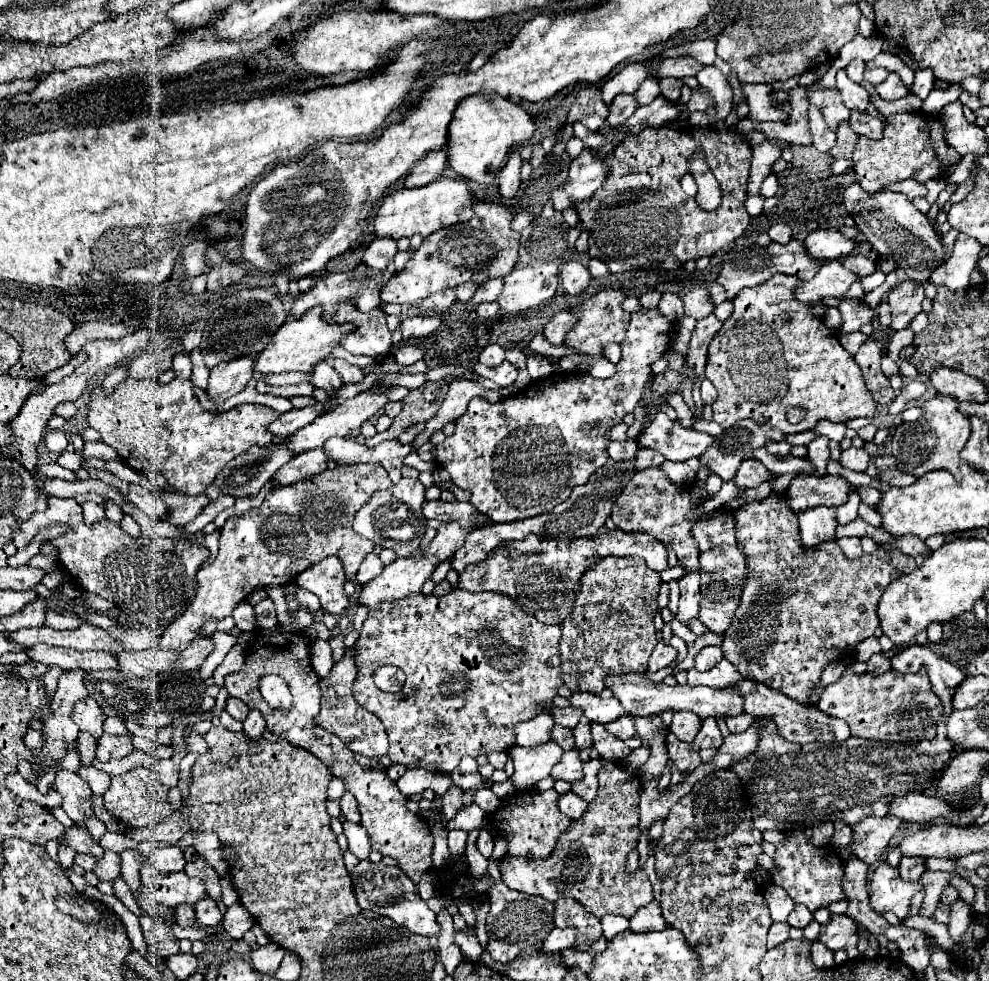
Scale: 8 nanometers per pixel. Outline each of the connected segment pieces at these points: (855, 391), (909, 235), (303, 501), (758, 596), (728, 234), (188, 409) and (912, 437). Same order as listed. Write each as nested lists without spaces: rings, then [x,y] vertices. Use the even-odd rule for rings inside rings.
[[[774,274],[766,284],[744,288],[732,300],[734,312],[714,336],[706,362],[706,378],[718,392],[712,412],[722,428],[730,428],[736,420],[750,418],[788,434],[812,430],[822,418],[844,422],[876,414],[876,402],[852,354],[842,348],[838,336],[812,312],[814,306],[824,306],[824,300],[796,300],[794,292],[800,284],[804,284],[804,280],[796,276]],[[794,406],[806,412],[798,424],[790,424],[786,418],[788,408]]]
[[[852,184],[844,192],[844,206],[854,216],[856,226],[866,236],[866,240],[882,254],[896,262],[908,278],[916,282],[926,282],[930,272],[938,268],[944,260],[944,240],[942,234],[934,228],[934,224],[926,218],[926,214],[918,212],[912,202],[894,192],[866,192],[860,184]]]
[[[382,464],[338,466],[336,470],[324,470],[322,474],[304,478],[292,486],[276,486],[266,494],[258,508],[252,508],[242,516],[230,516],[220,530],[216,560],[196,574],[198,592],[192,606],[166,628],[158,648],[186,648],[208,618],[222,620],[230,616],[234,606],[254,588],[290,584],[300,572],[326,556],[338,556],[344,564],[346,580],[354,580],[362,560],[374,550],[370,540],[352,532],[350,524],[354,512],[372,496],[372,492],[384,490],[390,484]]]
[[[772,492],[764,500],[748,500],[742,504],[736,510],[736,528],[736,536],[738,542],[742,542],[742,552],[746,552],[750,572],[734,624],[730,624],[730,628],[724,632],[724,656],[744,678],[762,678],[766,686],[806,704],[808,694],[818,684],[822,670],[832,660],[842,660],[842,656],[844,660],[846,655],[848,658],[849,652],[853,658],[856,646],[874,634],[878,628],[874,608],[882,590],[886,584],[890,584],[890,580],[912,572],[916,562],[914,558],[906,556],[906,564],[902,564],[902,552],[882,548],[870,556],[864,554],[856,560],[848,560],[836,542],[822,544],[822,548],[814,552],[802,552],[802,544],[798,544],[798,518],[794,512],[790,512],[788,502],[780,492]]]
[[[660,126],[660,128],[644,128],[644,130],[642,130],[640,134],[636,134],[636,136],[628,136],[620,146],[614,148],[614,152],[612,152],[612,156],[610,156],[610,160],[608,160],[608,174],[606,174],[606,184],[602,186],[602,190],[596,192],[590,200],[580,202],[580,204],[576,206],[576,212],[578,212],[578,216],[580,216],[580,224],[582,224],[582,228],[586,228],[588,234],[590,234],[590,238],[588,238],[588,254],[590,254],[590,258],[602,260],[602,262],[610,268],[610,272],[626,272],[626,270],[638,270],[638,268],[676,270],[676,268],[682,268],[688,260],[696,262],[696,260],[702,258],[702,256],[712,256],[712,254],[716,254],[718,250],[733,245],[738,236],[746,230],[746,226],[750,224],[750,214],[748,214],[744,202],[746,202],[746,180],[748,180],[748,170],[750,170],[750,160],[752,160],[752,148],[750,148],[748,142],[744,142],[744,140],[738,138],[738,136],[740,136],[740,134],[734,134],[734,130],[728,130],[728,132],[726,132],[726,130],[718,130],[718,128],[696,128],[696,126],[688,126],[688,128],[684,128],[684,130],[670,130],[670,128],[666,128],[666,126]],[[694,148],[702,148],[706,154],[712,156],[712,174],[716,176],[716,180],[718,180],[718,184],[720,184],[720,188],[722,188],[722,204],[720,204],[718,212],[702,212],[702,210],[694,204],[694,200],[688,198],[688,196],[682,192],[682,188],[680,188],[680,180],[682,180],[684,172],[688,172],[690,160],[692,160],[694,152],[696,152]]]
[[[152,378],[144,380],[126,380],[120,382],[114,394],[104,396],[102,388],[96,386],[90,396],[90,410],[88,410],[88,424],[90,428],[102,434],[102,442],[116,448],[122,462],[130,464],[134,470],[142,472],[162,472],[168,484],[184,494],[202,494],[204,488],[216,478],[216,474],[236,456],[248,452],[252,446],[266,446],[270,434],[266,432],[266,424],[278,418],[278,412],[270,410],[268,406],[260,404],[240,404],[224,414],[210,414],[194,398],[192,382],[190,380],[172,380],[168,384],[158,384]]]
[[[938,394],[936,398],[924,402],[922,408],[924,414],[916,422],[904,422],[892,438],[890,452],[896,458],[896,468],[916,478],[934,470],[948,470],[952,476],[958,476],[960,450],[970,436],[970,420],[958,412],[954,396],[950,398]]]

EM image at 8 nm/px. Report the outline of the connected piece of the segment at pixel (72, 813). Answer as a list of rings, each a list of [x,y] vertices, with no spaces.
[[[66,770],[58,772],[58,776],[54,778],[54,790],[60,792],[64,800],[64,812],[74,822],[82,822],[94,836],[94,840],[100,840],[106,834],[106,826],[92,812],[92,790],[78,774]]]

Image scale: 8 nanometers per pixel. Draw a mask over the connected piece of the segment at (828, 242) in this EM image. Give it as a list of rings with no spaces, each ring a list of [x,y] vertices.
[[[816,230],[804,240],[806,254],[814,260],[838,260],[854,250],[856,242],[840,230]]]

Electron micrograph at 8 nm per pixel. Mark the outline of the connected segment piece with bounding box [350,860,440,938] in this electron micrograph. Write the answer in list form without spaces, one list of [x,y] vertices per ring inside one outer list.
[[[360,860],[360,864],[350,872],[354,880],[354,890],[358,904],[366,910],[374,910],[382,916],[388,916],[400,926],[406,926],[410,932],[436,938],[440,936],[440,924],[436,922],[436,914],[426,906],[426,902],[420,898],[416,884],[406,876],[398,866],[386,866],[386,864],[374,864],[370,860]]]

